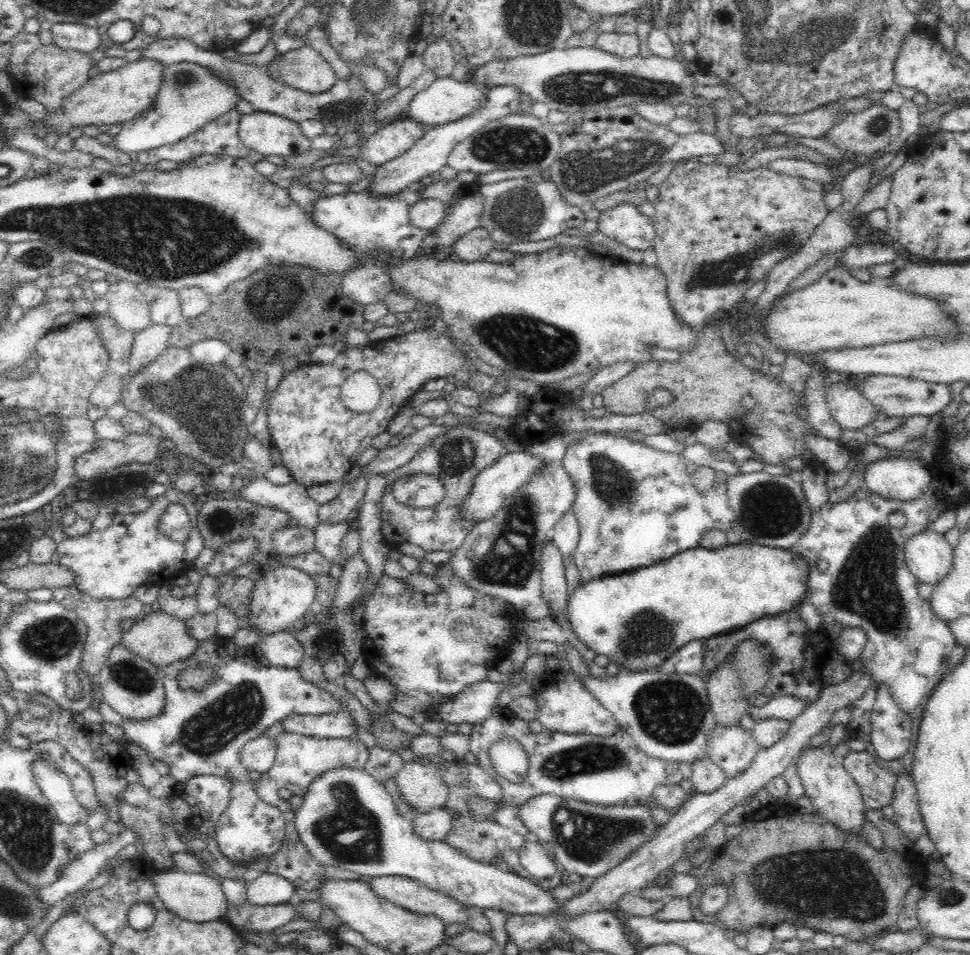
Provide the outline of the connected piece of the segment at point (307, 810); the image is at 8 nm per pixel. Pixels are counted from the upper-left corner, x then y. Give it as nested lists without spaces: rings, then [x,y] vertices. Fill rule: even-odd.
[[[337,767],[324,772],[315,779],[303,794],[303,804],[295,810],[294,826],[310,856],[320,865],[346,869],[358,876],[403,876],[424,883],[428,888],[441,891],[446,896],[468,907],[499,909],[509,915],[549,914],[561,908],[546,889],[533,880],[522,878],[516,873],[471,859],[444,841],[426,841],[414,831],[412,819],[404,817],[397,804],[382,783],[378,783],[366,770],[352,767]]]

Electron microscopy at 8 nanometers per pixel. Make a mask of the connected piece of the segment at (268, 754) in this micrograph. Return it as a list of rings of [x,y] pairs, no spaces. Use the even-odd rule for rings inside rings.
[[[262,734],[249,740],[241,748],[240,760],[248,771],[255,770],[262,775],[274,766],[276,755],[276,741],[266,734]]]

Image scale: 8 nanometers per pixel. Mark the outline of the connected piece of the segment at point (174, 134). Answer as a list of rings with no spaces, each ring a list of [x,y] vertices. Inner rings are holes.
[[[192,62],[166,63],[161,87],[154,104],[138,116],[121,123],[120,132],[112,136],[109,146],[130,155],[164,144],[176,144],[200,126],[234,108],[241,100],[237,92],[228,87],[228,83],[212,75],[206,67]]]

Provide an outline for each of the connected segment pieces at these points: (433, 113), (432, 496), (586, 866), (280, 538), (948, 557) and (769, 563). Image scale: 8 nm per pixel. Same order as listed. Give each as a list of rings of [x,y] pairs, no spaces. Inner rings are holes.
[[[450,76],[437,77],[426,90],[418,92],[410,100],[410,103],[408,103],[408,106],[404,110],[403,116],[414,119],[429,128],[436,125],[443,125],[454,120],[460,120],[462,116],[466,116],[468,112],[472,112],[478,104],[483,102],[486,94],[486,87],[477,84],[473,79],[459,82]]]
[[[425,474],[400,477],[392,488],[392,494],[402,504],[416,508],[426,508],[444,498],[440,479]]]
[[[541,795],[520,806],[522,823],[542,845],[551,844],[552,857],[562,865],[564,875],[598,878],[632,856],[636,848],[654,840],[661,825],[652,817],[651,806],[592,805],[555,795]]]
[[[298,524],[279,528],[273,534],[273,548],[276,553],[286,557],[314,551],[314,531]]]
[[[927,528],[904,542],[904,563],[918,582],[934,586],[953,566],[952,547],[943,534]]]
[[[746,541],[717,549],[698,546],[650,565],[584,581],[568,592],[564,614],[572,633],[594,653],[616,663],[618,670],[642,672],[656,669],[691,640],[709,639],[740,629],[762,616],[794,609],[808,590],[808,566],[802,557],[790,553],[788,549]]]

